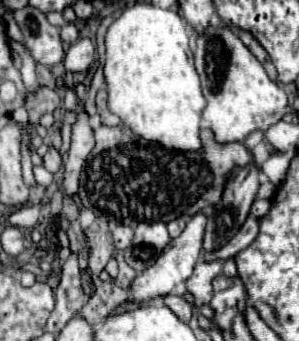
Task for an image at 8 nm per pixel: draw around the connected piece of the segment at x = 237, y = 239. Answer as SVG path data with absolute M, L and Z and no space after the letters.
M248 217L242 225L242 229L238 231L238 235L234 235L224 247L220 247L218 251L214 253L204 253L206 261L212 261L212 259L226 259L226 257L234 257L238 251L246 249L254 239L258 237L258 219L256 217Z

